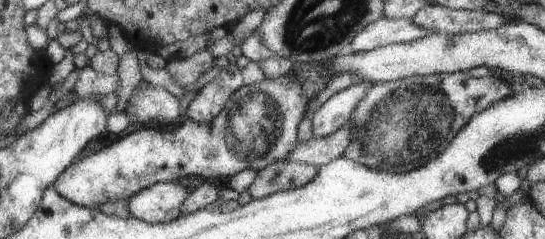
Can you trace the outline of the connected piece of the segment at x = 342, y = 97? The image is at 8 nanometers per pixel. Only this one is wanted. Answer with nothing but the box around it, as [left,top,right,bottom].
[311,80,373,137]

